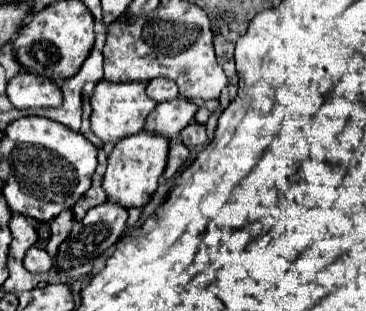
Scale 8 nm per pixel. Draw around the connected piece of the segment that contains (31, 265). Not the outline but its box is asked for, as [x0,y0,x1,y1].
[24,247,54,273]

